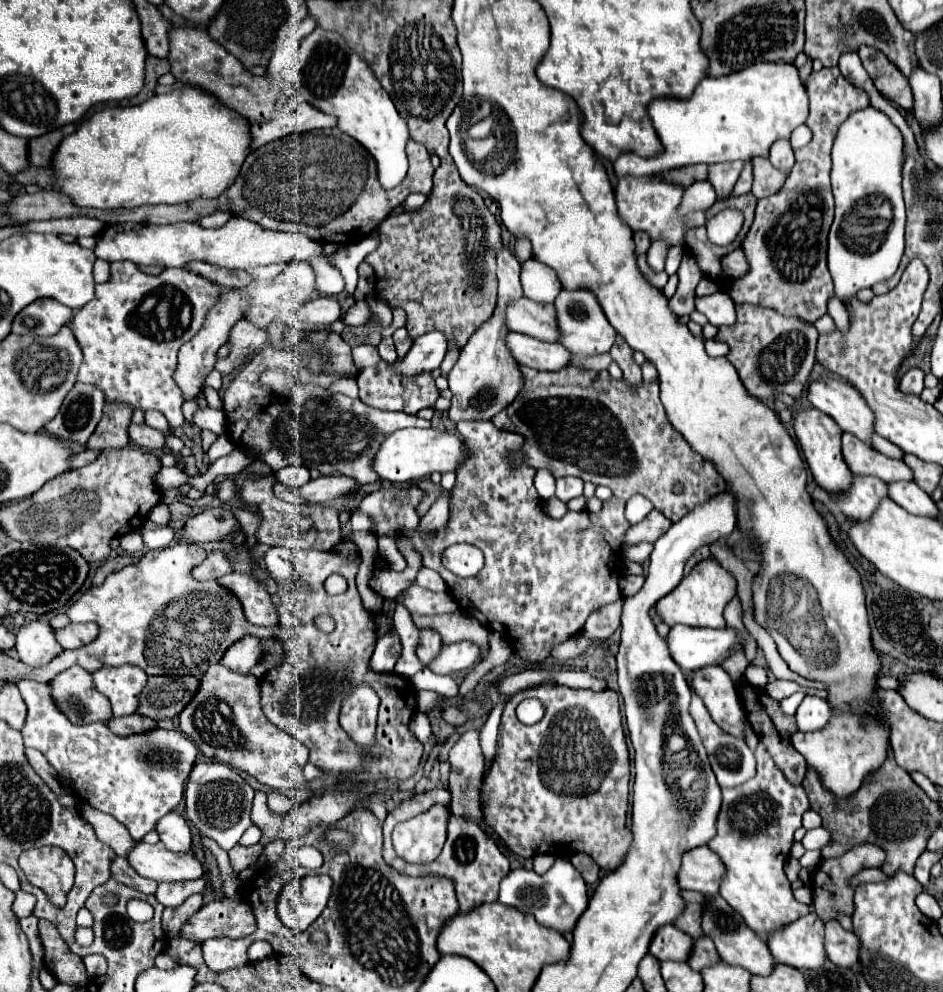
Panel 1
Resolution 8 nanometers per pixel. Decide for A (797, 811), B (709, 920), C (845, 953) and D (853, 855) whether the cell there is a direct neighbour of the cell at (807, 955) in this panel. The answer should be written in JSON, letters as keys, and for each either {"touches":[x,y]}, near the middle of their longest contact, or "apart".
{"A":{"touches":[788,923]},"B":{"touches":[770,952]},"C":{"touches":[824,942]},"D":{"touches":[818,916]}}

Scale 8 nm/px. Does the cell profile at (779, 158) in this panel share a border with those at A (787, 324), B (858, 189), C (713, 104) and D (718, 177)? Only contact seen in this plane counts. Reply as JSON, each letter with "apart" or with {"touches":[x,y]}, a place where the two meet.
{"A":"apart","B":"apart","C":{"touches":[773,143]},"D":"apart"}

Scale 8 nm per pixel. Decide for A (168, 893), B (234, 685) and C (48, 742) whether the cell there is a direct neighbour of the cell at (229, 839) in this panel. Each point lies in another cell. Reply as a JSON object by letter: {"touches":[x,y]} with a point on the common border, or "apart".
{"A":"apart","B":{"touches":[222,763]},"C":{"touches":[187,781]}}

